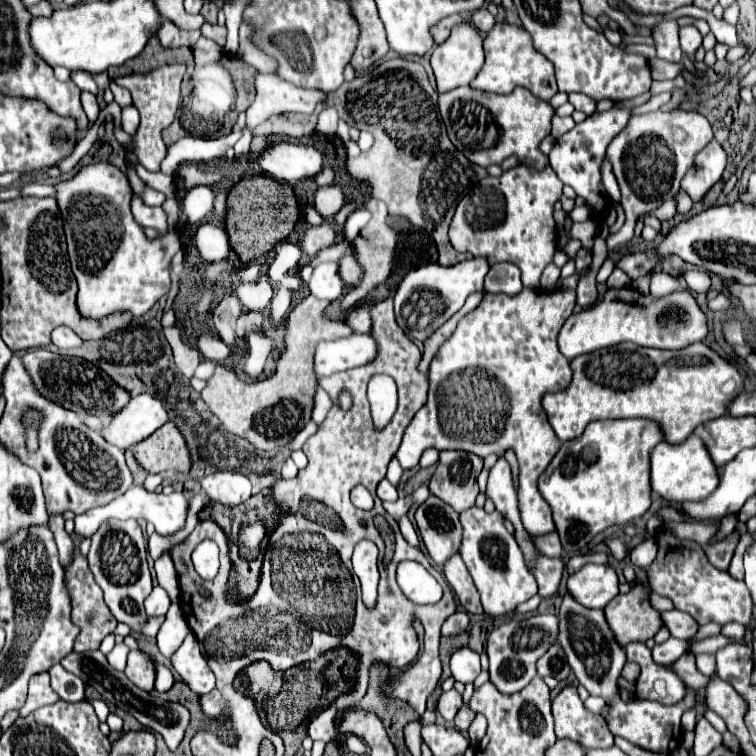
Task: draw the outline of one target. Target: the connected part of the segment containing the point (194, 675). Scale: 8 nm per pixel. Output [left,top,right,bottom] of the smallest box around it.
[171,633,215,695]

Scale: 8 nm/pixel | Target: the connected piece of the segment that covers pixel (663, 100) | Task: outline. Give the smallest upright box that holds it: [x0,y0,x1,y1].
[631,92,672,116]

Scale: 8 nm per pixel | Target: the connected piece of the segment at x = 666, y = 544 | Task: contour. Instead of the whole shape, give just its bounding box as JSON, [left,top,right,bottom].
[645,505,753,625]

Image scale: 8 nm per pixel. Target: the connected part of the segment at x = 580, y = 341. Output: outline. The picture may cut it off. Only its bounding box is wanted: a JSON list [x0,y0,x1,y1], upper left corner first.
[559,287,707,361]

